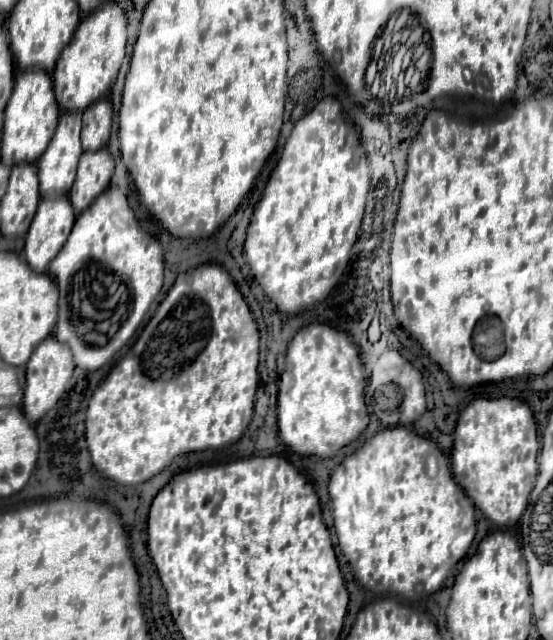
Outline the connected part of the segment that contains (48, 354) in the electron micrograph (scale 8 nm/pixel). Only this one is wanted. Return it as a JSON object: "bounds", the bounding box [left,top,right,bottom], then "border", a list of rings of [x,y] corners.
{"bounds":[22,336,74,424],"border":[[[48,336],[44,342],[40,342],[40,346],[36,346],[26,366],[26,390],[24,390],[24,400],[22,400],[22,410],[32,424],[36,424],[62,398],[72,378],[72,370],[74,370],[72,350],[68,350],[64,342],[58,342],[56,336]]]}

